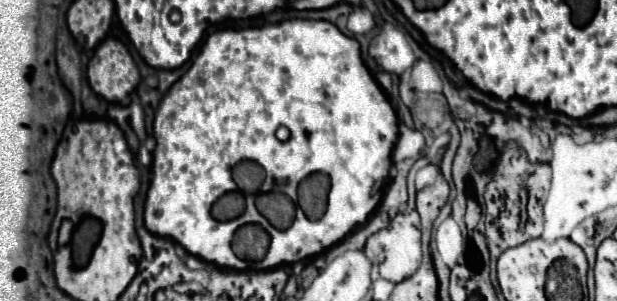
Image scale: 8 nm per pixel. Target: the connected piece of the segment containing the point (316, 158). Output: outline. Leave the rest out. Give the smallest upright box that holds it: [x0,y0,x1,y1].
[145,19,397,271]

